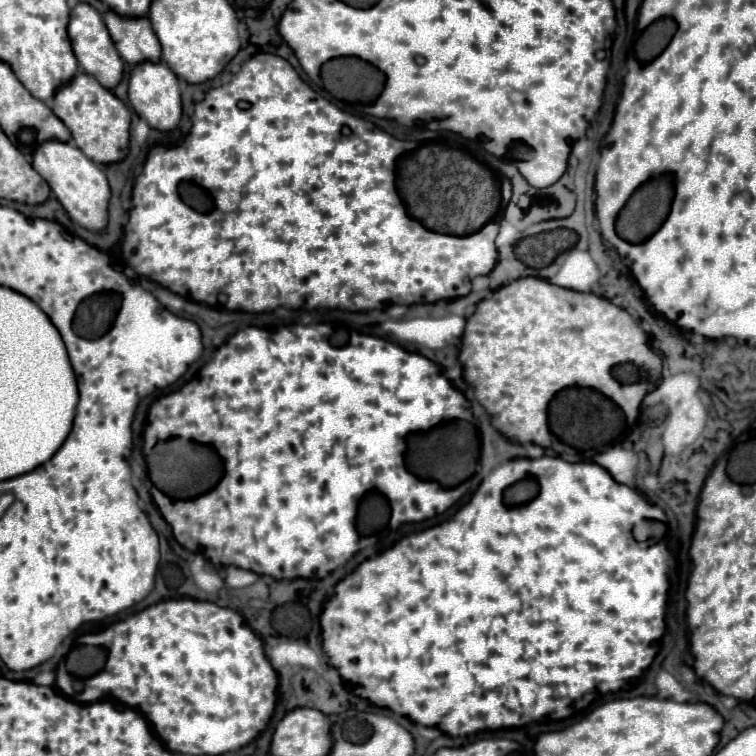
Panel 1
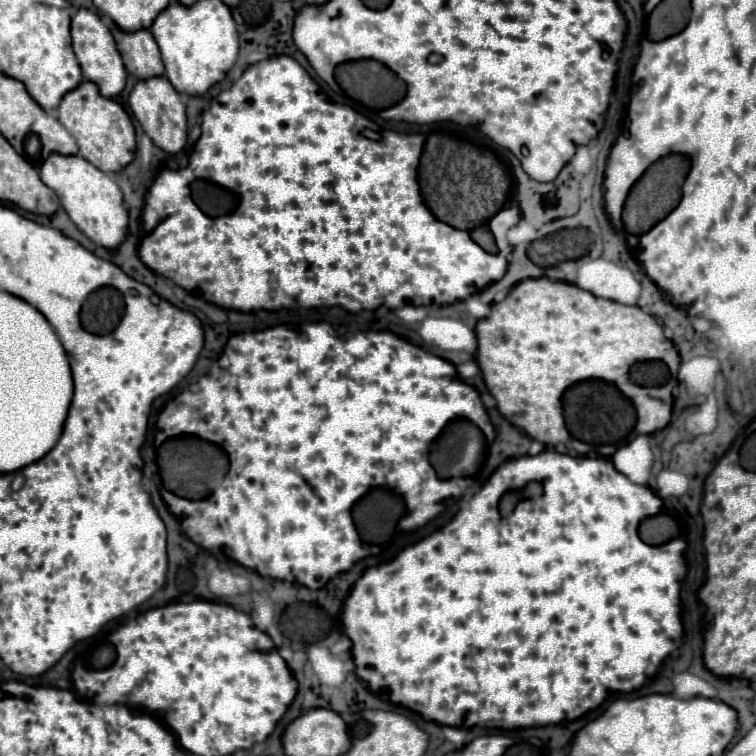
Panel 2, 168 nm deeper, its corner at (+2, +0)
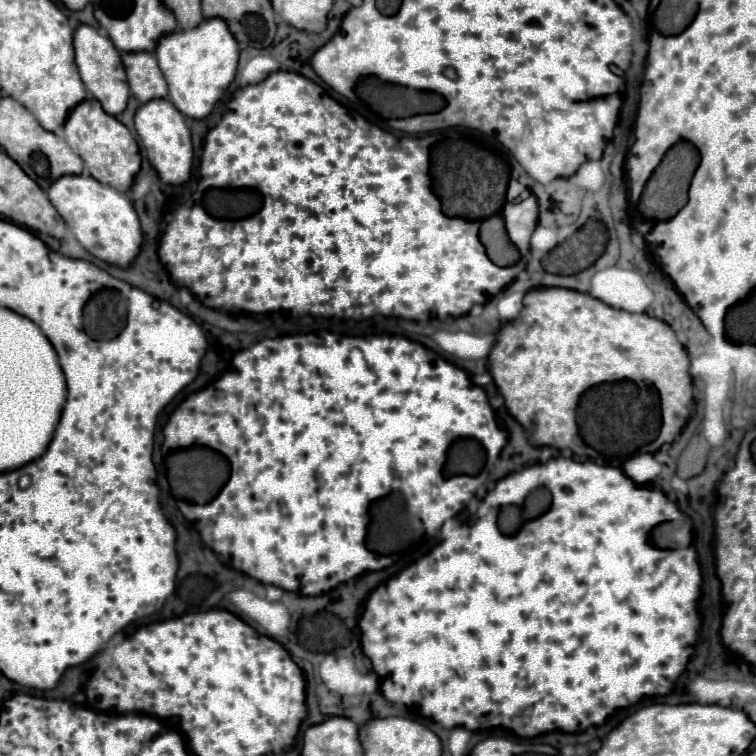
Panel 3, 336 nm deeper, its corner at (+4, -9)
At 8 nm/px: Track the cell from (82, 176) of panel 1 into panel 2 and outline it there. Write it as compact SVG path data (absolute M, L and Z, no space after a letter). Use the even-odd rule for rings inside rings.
M52 152L40 168L40 178L48 188L56 192L62 210L92 242L104 248L116 248L126 238L128 212L122 206L122 192L112 174L98 170L78 154L58 156L56 152Z

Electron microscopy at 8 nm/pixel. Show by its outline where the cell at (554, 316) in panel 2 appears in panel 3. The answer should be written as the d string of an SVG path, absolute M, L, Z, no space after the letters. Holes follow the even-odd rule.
M536 289L524 295L524 307L516 321L502 325L496 345L490 351L490 373L506 401L508 411L518 419L518 423L528 433L528 441L532 445L548 445L556 449L570 449L576 455L584 451L584 441L580 433L576 433L576 401L584 393L584 389L614 381L614 379L630 379L638 383L654 385L660 391L660 407L662 407L662 429L658 439L648 445L648 449L660 449L664 443L672 443L676 435L688 421L688 405L694 401L692 377L688 375L690 359L684 345L676 339L676 333L664 321L650 317L646 313L628 313L620 309L612 309L586 293L572 289Z

